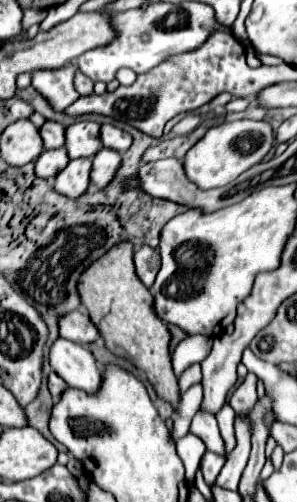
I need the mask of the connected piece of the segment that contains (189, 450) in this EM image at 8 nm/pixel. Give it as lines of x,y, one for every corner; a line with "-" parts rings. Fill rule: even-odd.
186,434
184,438
180,438
176,442
176,448
178,448
178,456
182,458
185,467
185,479
188,483
194,482
194,474
200,466
200,458
202,454
206,452
204,448
204,442
192,434

